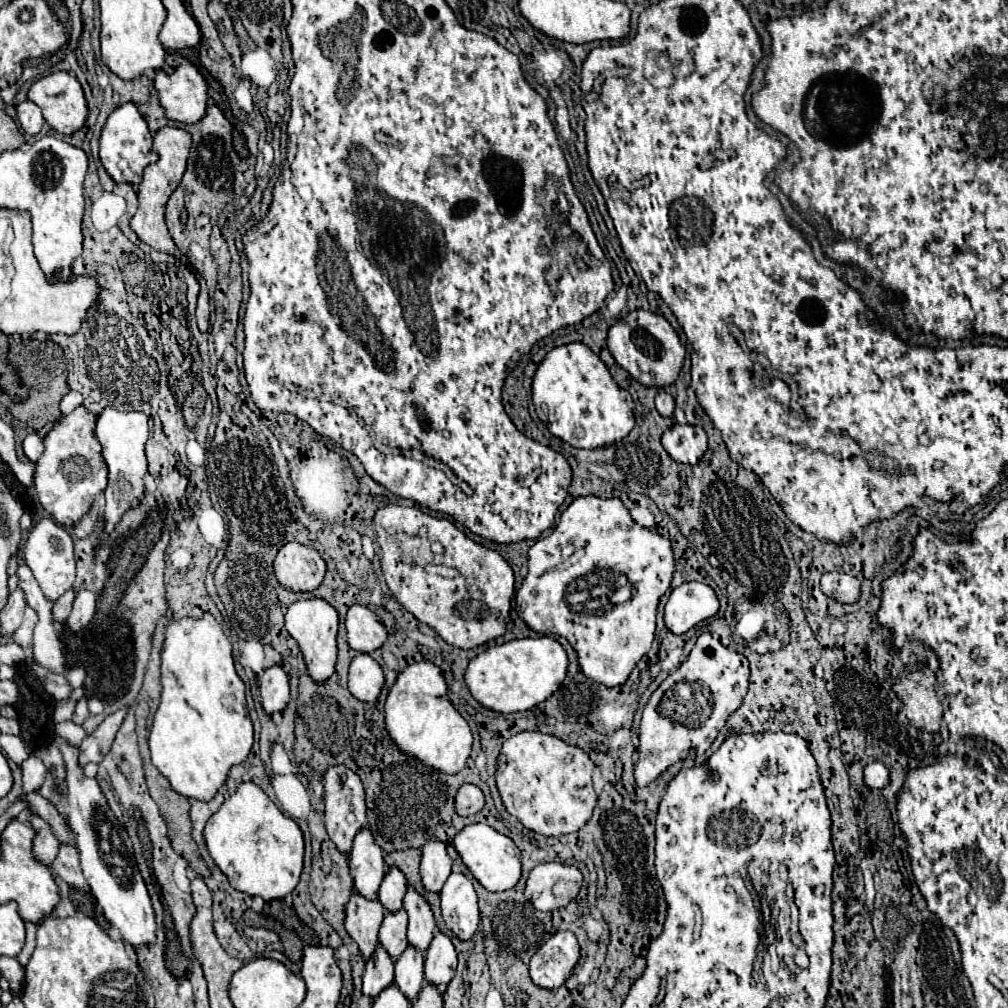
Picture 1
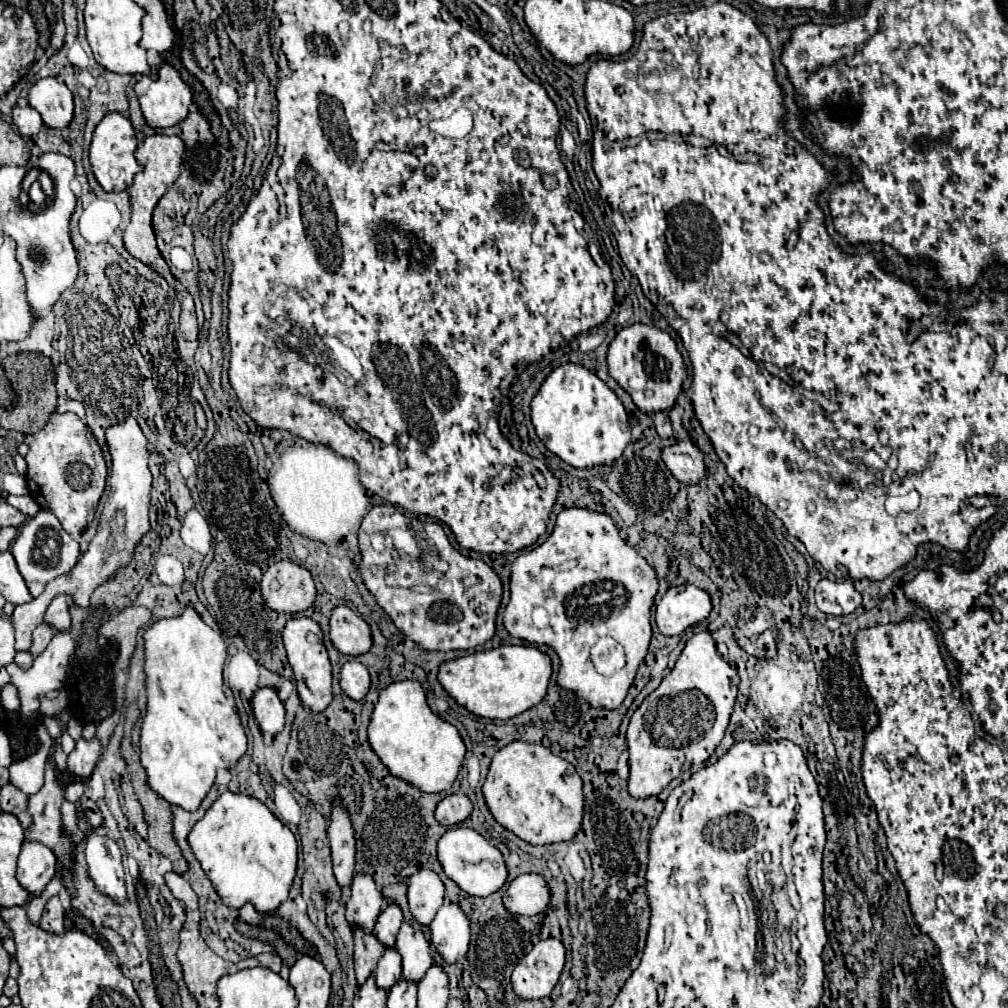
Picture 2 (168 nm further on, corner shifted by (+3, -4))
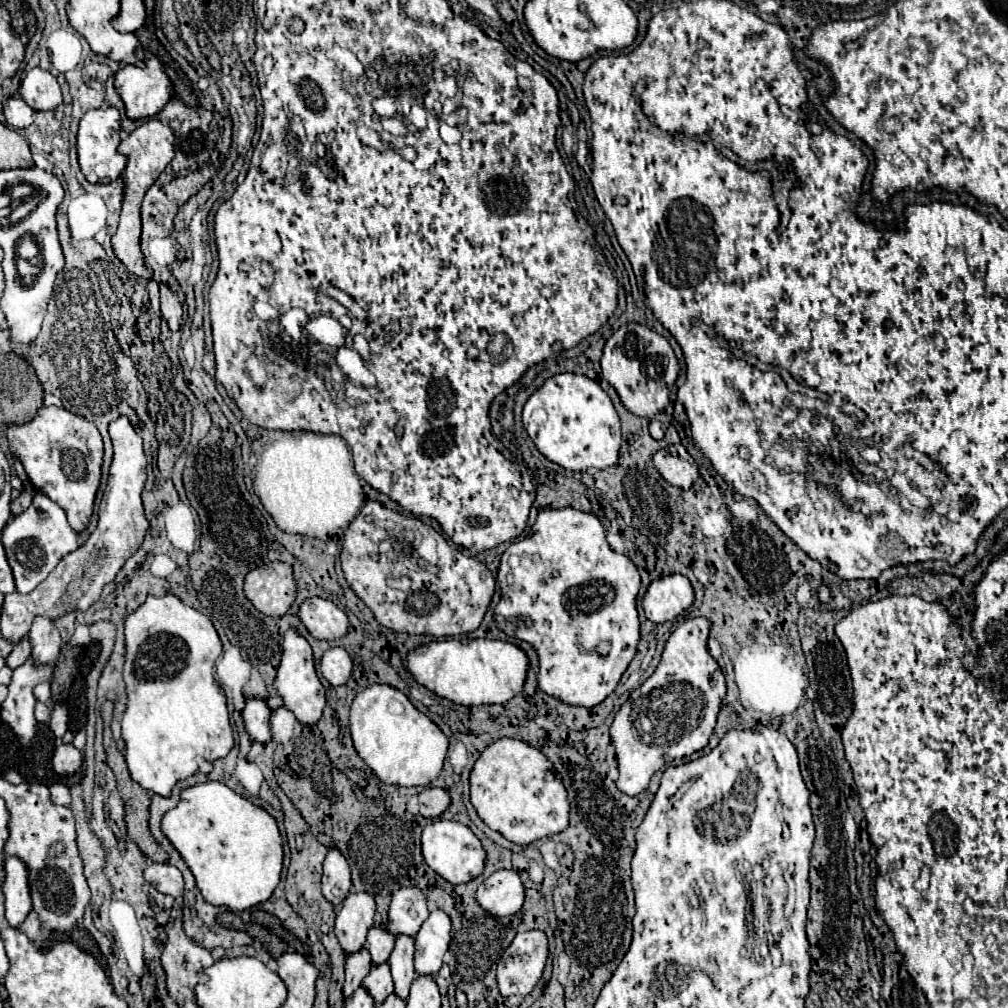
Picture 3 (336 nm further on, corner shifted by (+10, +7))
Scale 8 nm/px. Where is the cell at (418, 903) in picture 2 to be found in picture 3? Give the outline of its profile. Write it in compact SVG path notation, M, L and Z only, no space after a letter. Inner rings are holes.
M399 889L397 893L393 893L389 905L389 921L385 929L393 937L399 935L415 937L427 915L429 915L427 897L423 897L419 889Z

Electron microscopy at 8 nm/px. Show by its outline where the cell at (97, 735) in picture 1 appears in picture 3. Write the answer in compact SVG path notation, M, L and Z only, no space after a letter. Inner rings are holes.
M61 745L55 749L53 755L53 769L57 775L71 775L77 773L83 765L83 755L73 745Z

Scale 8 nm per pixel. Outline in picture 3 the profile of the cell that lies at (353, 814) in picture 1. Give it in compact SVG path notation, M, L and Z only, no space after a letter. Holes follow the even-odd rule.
M331 849L323 863L323 897L333 907L339 907L349 893L351 893L349 865L337 849Z

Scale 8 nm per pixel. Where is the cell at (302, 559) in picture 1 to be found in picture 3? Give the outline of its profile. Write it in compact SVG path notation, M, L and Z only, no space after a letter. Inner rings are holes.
M281 561L253 569L245 577L243 591L257 611L267 617L281 617L295 601L293 569Z

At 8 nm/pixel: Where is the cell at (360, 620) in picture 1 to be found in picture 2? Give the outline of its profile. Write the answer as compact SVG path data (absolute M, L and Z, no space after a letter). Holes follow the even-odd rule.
M348 606L334 608L330 618L330 638L336 650L348 656L360 656L372 648L370 626Z

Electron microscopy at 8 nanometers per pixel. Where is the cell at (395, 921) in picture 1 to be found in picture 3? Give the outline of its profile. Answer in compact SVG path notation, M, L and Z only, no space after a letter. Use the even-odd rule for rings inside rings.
M379 965L379 969L371 969L371 973L363 981L365 991L373 997L375 1007L379 1007L391 993L393 993L393 981L391 981L391 971L389 965Z

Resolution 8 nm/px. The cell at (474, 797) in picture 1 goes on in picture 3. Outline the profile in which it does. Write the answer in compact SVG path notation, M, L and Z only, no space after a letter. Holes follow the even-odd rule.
M427 787L417 797L419 797L419 813L431 819L439 817L451 803L449 793L445 789L435 789L435 787Z

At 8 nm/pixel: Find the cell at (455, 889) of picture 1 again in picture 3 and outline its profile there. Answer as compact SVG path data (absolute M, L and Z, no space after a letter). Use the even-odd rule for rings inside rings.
M433 909L415 937L415 971L417 975L433 977L441 965L451 941L451 919Z

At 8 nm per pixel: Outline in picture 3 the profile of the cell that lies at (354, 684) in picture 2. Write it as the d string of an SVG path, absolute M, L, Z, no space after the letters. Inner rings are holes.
M331 647L321 657L321 675L333 685L345 685L351 677L353 661L343 647Z

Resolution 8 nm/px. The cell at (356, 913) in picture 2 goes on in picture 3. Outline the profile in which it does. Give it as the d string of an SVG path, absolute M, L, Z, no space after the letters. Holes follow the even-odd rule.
M351 893L337 913L335 935L347 955L365 947L367 931L373 927L375 899L369 893Z

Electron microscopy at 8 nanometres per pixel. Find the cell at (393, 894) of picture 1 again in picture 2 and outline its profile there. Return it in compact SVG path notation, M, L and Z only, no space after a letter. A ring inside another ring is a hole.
M388 902L388 906L380 912L378 920L376 920L376 926L374 926L374 934L378 936L378 940L384 944L384 946L394 946L396 942L396 934L400 930L400 924L402 924L402 910L398 904L394 902Z

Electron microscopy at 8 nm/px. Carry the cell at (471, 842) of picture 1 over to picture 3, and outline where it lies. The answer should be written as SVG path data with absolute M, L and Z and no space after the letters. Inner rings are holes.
M437 819L423 827L421 851L423 851L425 863L453 885L475 879L483 871L485 857L487 857L481 841L475 837L475 833L467 825L461 825L457 821L443 821L443 819Z

